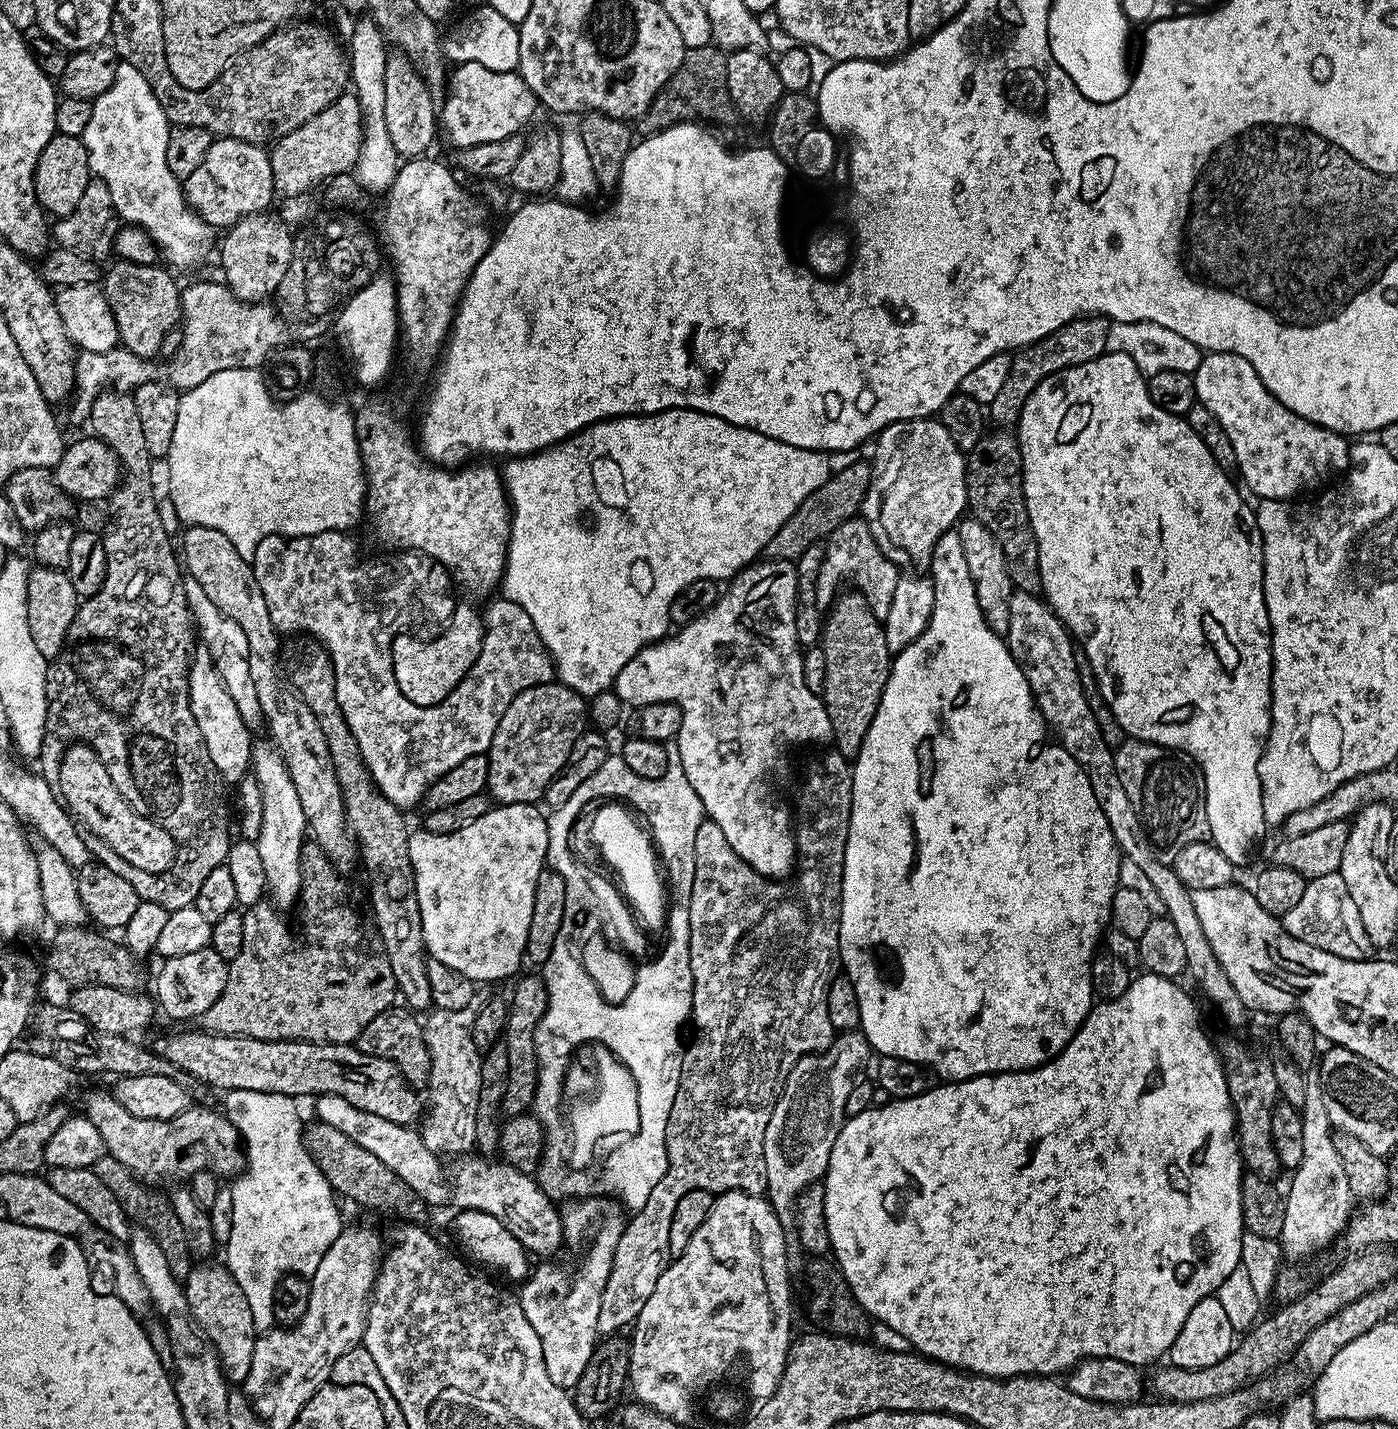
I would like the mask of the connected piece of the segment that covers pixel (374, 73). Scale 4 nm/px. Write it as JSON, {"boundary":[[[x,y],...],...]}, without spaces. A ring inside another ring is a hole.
{"boundary":[[[371,18],[360,20],[352,28],[352,41],[346,44],[350,53],[350,84],[354,95],[360,101],[360,109],[364,111],[364,141],[360,147],[360,157],[356,160],[354,175],[357,185],[368,192],[387,193],[394,182],[396,169],[402,160],[394,150],[394,142],[390,142],[390,134],[386,132],[386,62],[390,55],[386,37]]]}

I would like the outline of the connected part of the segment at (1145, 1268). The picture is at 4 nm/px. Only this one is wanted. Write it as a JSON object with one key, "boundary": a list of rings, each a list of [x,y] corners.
{"boundary":[[[1143,974],[1143,975],[1144,975],[1144,976],[1139,976],[1139,975],[1137,975],[1137,976],[1136,976],[1136,977],[1135,977],[1135,979],[1133,979],[1133,981],[1132,981],[1132,984],[1131,984],[1131,986],[1130,986],[1130,987],[1128,987],[1128,989],[1127,989],[1127,990],[1126,990],[1126,994],[1122,994],[1122,995],[1121,995],[1121,996],[1119,996],[1119,997],[1118,997],[1118,998],[1114,998],[1114,999],[1113,999],[1113,1000],[1106,1000],[1106,1001],[1103,1001],[1103,1002],[1100,1002],[1100,1003],[1097,1003],[1097,1004],[1096,1004],[1096,1005],[1095,1005],[1095,1007],[1093,1007],[1093,1009],[1092,1009],[1092,1011],[1091,1011],[1091,1012],[1089,1012],[1089,1013],[1088,1013],[1088,1016],[1087,1016],[1087,1018],[1086,1018],[1086,1019],[1085,1019],[1085,1020],[1084,1020],[1084,1021],[1083,1021],[1083,1022],[1082,1022],[1082,1026],[1081,1026],[1081,1027],[1080,1027],[1080,1029],[1079,1029],[1079,1030],[1077,1030],[1077,1031],[1076,1031],[1076,1033],[1075,1033],[1075,1034],[1074,1034],[1074,1038],[1070,1038],[1070,1042],[1069,1042],[1069,1043],[1068,1043],[1068,1045],[1067,1045],[1067,1046],[1065,1046],[1065,1048],[1063,1048],[1063,1050],[1061,1050],[1061,1052],[1059,1052],[1059,1054],[1057,1054],[1057,1055],[1056,1055],[1056,1057],[1055,1057],[1055,1058],[1053,1058],[1053,1059],[1052,1059],[1052,1060],[1048,1060],[1048,1061],[1047,1061],[1047,1062],[1046,1062],[1046,1063],[1045,1063],[1045,1064],[1043,1064],[1043,1065],[1042,1065],[1042,1066],[1038,1066],[1038,1067],[1037,1067],[1037,1068],[1031,1068],[1031,1069],[1030,1069],[1030,1070],[1026,1070],[1026,1071],[1025,1071],[1025,1072],[997,1072],[997,1073],[995,1073],[995,1074],[993,1074],[993,1075],[991,1075],[991,1076],[975,1076],[975,1077],[974,1077],[974,1078],[970,1078],[970,1079],[969,1079],[969,1080],[957,1080],[957,1081],[955,1081],[955,1082],[940,1082],[940,1083],[937,1083],[937,1085],[936,1085],[936,1087],[934,1087],[934,1088],[931,1088],[931,1089],[930,1089],[930,1091],[929,1091],[929,1092],[923,1092],[923,1093],[922,1093],[922,1094],[918,1094],[918,1095],[917,1095],[917,1096],[915,1096],[915,1097],[914,1097],[914,1098],[906,1098],[906,1099],[905,1099],[905,1100],[893,1100],[893,1099],[889,1099],[889,1101],[888,1101],[888,1103],[886,1103],[886,1104],[881,1104],[881,1105],[879,1105],[879,1106],[873,1106],[873,1107],[870,1107],[870,1108],[867,1108],[867,1109],[866,1109],[866,1110],[865,1110],[865,1112],[859,1112],[859,1114],[858,1114],[858,1115],[856,1115],[856,1116],[849,1116],[849,1117],[847,1117],[847,1119],[845,1119],[845,1121],[844,1121],[844,1125],[843,1125],[843,1126],[842,1126],[842,1130],[841,1130],[841,1131],[840,1131],[840,1133],[839,1133],[839,1134],[838,1134],[838,1138],[834,1138],[834,1146],[833,1146],[833,1147],[832,1147],[832,1149],[831,1149],[831,1150],[830,1150],[830,1162],[829,1162],[829,1163],[828,1163],[828,1171],[827,1171],[827,1172],[825,1172],[825,1174],[824,1174],[824,1179],[823,1179],[823,1181],[822,1181],[822,1187],[823,1187],[823,1190],[824,1190],[824,1197],[825,1197],[825,1198],[826,1198],[826,1230],[827,1230],[827,1231],[828,1231],[828,1233],[829,1233],[829,1234],[830,1234],[830,1242],[831,1242],[831,1243],[832,1243],[832,1247],[831,1247],[831,1249],[830,1249],[830,1252],[831,1252],[831,1255],[832,1255],[832,1256],[833,1256],[833,1257],[834,1257],[834,1263],[835,1263],[835,1265],[836,1265],[836,1266],[837,1266],[837,1267],[839,1267],[839,1268],[840,1268],[840,1270],[841,1270],[841,1274],[842,1274],[842,1275],[844,1275],[844,1276],[845,1276],[845,1280],[846,1280],[846,1282],[847,1282],[847,1283],[848,1283],[848,1284],[849,1284],[849,1290],[851,1290],[851,1292],[852,1292],[852,1294],[853,1294],[853,1297],[854,1297],[854,1299],[856,1299],[856,1300],[857,1300],[857,1302],[858,1302],[858,1303],[859,1303],[859,1304],[860,1304],[860,1305],[861,1305],[861,1307],[862,1307],[862,1308],[863,1308],[863,1309],[864,1309],[864,1311],[865,1311],[865,1313],[867,1313],[867,1315],[868,1315],[868,1316],[869,1316],[869,1317],[871,1317],[871,1319],[872,1319],[872,1316],[873,1316],[873,1318],[874,1318],[874,1319],[876,1319],[876,1320],[881,1320],[881,1322],[882,1322],[882,1323],[884,1323],[884,1324],[885,1324],[885,1326],[886,1326],[886,1327],[888,1327],[888,1328],[889,1328],[889,1330],[890,1330],[890,1331],[892,1331],[892,1332],[897,1332],[897,1334],[898,1334],[898,1335],[900,1335],[900,1336],[901,1336],[901,1338],[902,1338],[902,1339],[904,1339],[904,1340],[909,1340],[909,1342],[910,1342],[910,1343],[912,1343],[912,1344],[913,1344],[913,1346],[912,1346],[912,1345],[911,1345],[911,1347],[912,1347],[912,1348],[913,1348],[913,1349],[915,1349],[915,1351],[916,1351],[916,1352],[917,1352],[917,1353],[919,1353],[919,1355],[922,1355],[922,1356],[926,1356],[926,1357],[928,1357],[928,1359],[929,1359],[929,1360],[939,1360],[939,1361],[940,1361],[940,1363],[941,1363],[941,1364],[943,1364],[943,1365],[945,1365],[945,1366],[947,1366],[947,1367],[949,1367],[949,1368],[959,1368],[959,1369],[961,1369],[961,1370],[963,1370],[963,1371],[965,1371],[965,1372],[967,1372],[967,1373],[969,1373],[969,1374],[975,1374],[975,1375],[977,1375],[977,1376],[995,1376],[995,1377],[997,1377],[997,1378],[1007,1378],[1007,1377],[1010,1377],[1010,1376],[1031,1376],[1031,1375],[1033,1375],[1033,1374],[1035,1374],[1035,1375],[1038,1375],[1038,1376],[1047,1376],[1047,1377],[1051,1377],[1051,1376],[1052,1376],[1052,1375],[1053,1375],[1053,1374],[1060,1374],[1060,1373],[1056,1373],[1056,1372],[1062,1372],[1062,1374],[1064,1374],[1064,1373],[1067,1373],[1067,1372],[1068,1372],[1068,1371],[1069,1371],[1069,1369],[1071,1369],[1071,1368],[1072,1368],[1072,1367],[1073,1367],[1073,1366],[1075,1366],[1075,1365],[1077,1365],[1077,1364],[1079,1364],[1079,1362],[1080,1362],[1080,1361],[1082,1361],[1082,1360],[1085,1360],[1085,1359],[1087,1359],[1087,1358],[1088,1358],[1088,1357],[1094,1357],[1094,1356],[1104,1356],[1104,1357],[1112,1357],[1112,1358],[1114,1358],[1114,1359],[1120,1359],[1120,1360],[1124,1360],[1124,1361],[1125,1361],[1125,1362],[1126,1362],[1126,1363],[1128,1363],[1128,1364],[1132,1364],[1132,1365],[1135,1365],[1135,1366],[1143,1366],[1143,1365],[1142,1365],[1142,1364],[1148,1364],[1148,1363],[1150,1363],[1150,1362],[1151,1362],[1151,1360],[1156,1360],[1156,1359],[1158,1359],[1158,1358],[1159,1358],[1159,1356],[1161,1356],[1161,1357],[1163,1357],[1163,1356],[1164,1356],[1164,1355],[1165,1355],[1165,1354],[1166,1354],[1166,1353],[1168,1353],[1168,1352],[1169,1352],[1169,1351],[1170,1351],[1170,1350],[1171,1350],[1171,1348],[1172,1348],[1172,1343],[1173,1343],[1173,1342],[1174,1342],[1174,1338],[1178,1338],[1178,1330],[1182,1330],[1182,1322],[1186,1322],[1186,1318],[1190,1318],[1190,1310],[1194,1310],[1194,1306],[1198,1306],[1198,1302],[1202,1302],[1202,1301],[1203,1301],[1203,1300],[1205,1300],[1205,1298],[1206,1298],[1206,1297],[1207,1297],[1207,1296],[1211,1296],[1211,1295],[1213,1295],[1213,1294],[1214,1294],[1214,1293],[1216,1293],[1216,1291],[1218,1291],[1218,1290],[1219,1290],[1219,1287],[1220,1287],[1220,1285],[1221,1285],[1221,1284],[1222,1284],[1222,1282],[1225,1282],[1225,1281],[1226,1281],[1226,1278],[1228,1278],[1228,1277],[1230,1277],[1230,1274],[1231,1274],[1231,1272],[1232,1272],[1232,1271],[1233,1271],[1233,1270],[1235,1270],[1235,1268],[1236,1268],[1236,1267],[1238,1267],[1238,1266],[1240,1266],[1240,1251],[1241,1251],[1241,1250],[1242,1250],[1242,1238],[1243,1238],[1243,1237],[1244,1237],[1244,1233],[1245,1233],[1245,1231],[1246,1231],[1246,1229],[1245,1229],[1245,1226],[1244,1226],[1244,1219],[1243,1219],[1243,1218],[1242,1218],[1242,1190],[1241,1190],[1241,1189],[1240,1189],[1240,1184],[1241,1184],[1241,1182],[1242,1182],[1242,1181],[1244,1181],[1244,1177],[1245,1177],[1245,1175],[1246,1175],[1246,1169],[1245,1169],[1245,1167],[1244,1167],[1244,1165],[1243,1165],[1243,1163],[1242,1163],[1242,1161],[1241,1161],[1241,1159],[1240,1159],[1240,1146],[1239,1146],[1239,1144],[1237,1144],[1237,1143],[1236,1143],[1236,1112],[1235,1112],[1235,1111],[1234,1111],[1234,1109],[1232,1109],[1232,1103],[1231,1103],[1231,1102],[1230,1102],[1230,1094],[1229,1094],[1229,1093],[1228,1093],[1228,1083],[1227,1083],[1227,1082],[1226,1082],[1226,1078],[1225,1078],[1225,1077],[1224,1077],[1224,1062],[1223,1062],[1223,1060],[1221,1060],[1221,1058],[1220,1058],[1220,1054],[1219,1054],[1219,1051],[1218,1051],[1218,1048],[1217,1048],[1217,1045],[1216,1045],[1216,1044],[1215,1044],[1215,1043],[1214,1043],[1214,1044],[1213,1044],[1213,1045],[1212,1045],[1212,1040],[1211,1040],[1211,1038],[1210,1038],[1210,1037],[1208,1037],[1208,1036],[1207,1036],[1207,1034],[1206,1034],[1206,1033],[1204,1033],[1204,1024],[1203,1024],[1203,1022],[1202,1022],[1202,1021],[1200,1021],[1200,1012],[1199,1012],[1199,1010],[1198,1010],[1198,1009],[1196,1009],[1196,1004],[1195,1004],[1195,1002],[1194,1002],[1194,1001],[1192,1001],[1192,996],[1191,996],[1191,994],[1190,994],[1190,993],[1188,993],[1188,992],[1187,992],[1187,990],[1186,990],[1186,989],[1184,989],[1184,988],[1179,988],[1179,986],[1178,986],[1178,985],[1176,985],[1176,984],[1179,984],[1179,983],[1177,983],[1177,981],[1176,981],[1176,980],[1175,980],[1175,979],[1172,979],[1172,978],[1169,978],[1169,977],[1166,977],[1166,976],[1153,976],[1153,975],[1151,975],[1151,974]]]}

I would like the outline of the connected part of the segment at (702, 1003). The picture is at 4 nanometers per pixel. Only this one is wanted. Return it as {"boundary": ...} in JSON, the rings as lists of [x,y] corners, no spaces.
{"boundary":[[[829,750],[812,769],[804,776],[800,784],[800,793],[794,800],[794,831],[796,834],[796,867],[791,882],[777,882],[767,876],[759,876],[738,854],[730,850],[730,842],[722,838],[722,830],[713,820],[705,819],[698,826],[698,835],[694,837],[694,886],[690,894],[690,974],[692,975],[692,1014],[691,1027],[696,1027],[696,1037],[692,1045],[683,1049],[684,1061],[682,1074],[678,1082],[678,1094],[674,1098],[674,1106],[670,1106],[670,1118],[666,1122],[666,1154],[668,1169],[666,1174],[650,1190],[650,1196],[640,1211],[633,1211],[625,1223],[622,1238],[618,1240],[618,1250],[614,1250],[614,1262],[610,1270],[610,1278],[606,1282],[606,1290],[600,1295],[598,1310],[598,1334],[615,1335],[627,1329],[637,1314],[646,1306],[646,1298],[654,1294],[654,1282],[670,1263],[670,1218],[674,1218],[674,1206],[678,1206],[678,1198],[690,1190],[706,1190],[713,1194],[722,1192],[749,1192],[755,1196],[764,1196],[768,1190],[766,1178],[766,1158],[764,1157],[764,1135],[770,1122],[770,1114],[778,1102],[784,1089],[790,1070],[802,1057],[811,1052],[820,1052],[829,1048],[834,1039],[834,1029],[826,1010],[826,994],[831,984],[834,969],[840,958],[840,899],[842,898],[842,878],[844,877],[844,851],[850,830],[850,810],[852,809],[852,770],[849,761],[838,751]]]}

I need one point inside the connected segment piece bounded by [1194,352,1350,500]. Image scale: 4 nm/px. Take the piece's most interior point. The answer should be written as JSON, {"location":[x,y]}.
{"location":[1279,454]}

